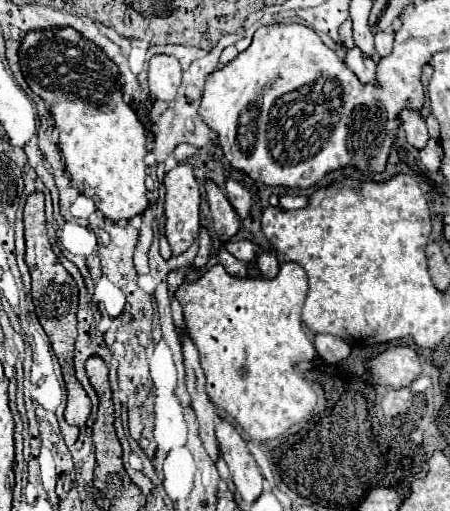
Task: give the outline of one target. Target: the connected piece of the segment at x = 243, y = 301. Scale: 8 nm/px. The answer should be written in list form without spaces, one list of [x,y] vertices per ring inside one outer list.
[[[295,262],[281,264],[281,272],[273,280],[265,278],[235,278],[221,264],[211,266],[201,278],[183,282],[175,290],[177,302],[183,306],[189,338],[199,350],[201,368],[207,376],[209,400],[235,418],[241,430],[265,442],[281,436],[287,428],[309,416],[317,404],[317,394],[309,382],[295,372],[297,360],[315,358],[314,338],[307,338],[301,326],[301,308],[307,296],[307,274]]]

